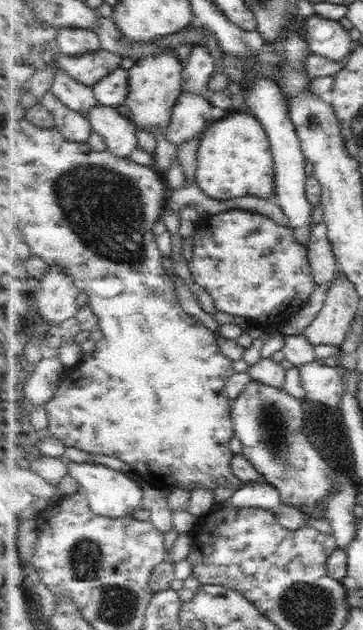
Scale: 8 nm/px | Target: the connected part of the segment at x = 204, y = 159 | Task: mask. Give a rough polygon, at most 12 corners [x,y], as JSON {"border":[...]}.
{"border":[[250,111],[210,122],[197,181],[217,200],[274,201],[277,161]]}

